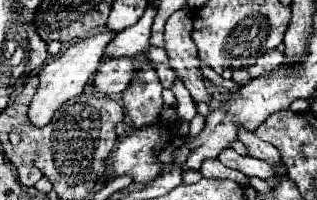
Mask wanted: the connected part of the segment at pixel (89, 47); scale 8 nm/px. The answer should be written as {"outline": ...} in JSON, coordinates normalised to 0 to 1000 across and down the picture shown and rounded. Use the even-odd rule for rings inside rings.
{"outline":[[[306,150],[300,170],[262,190],[262,200],[243,200],[243,210],[224,210],[218,240],[186,270],[167,310],[142,320],[123,360],[123,390],[129,390],[129,420],[123,420],[123,450],[117,470],[104,480],[104,510],[91,530],[91,600],[104,630],[142,630],[161,610],[167,570],[186,550],[186,530],[224,490],[237,490],[243,470],[262,460],[268,420],[300,380],[306,340],[325,320],[325,270],[331,270],[331,230],[344,220],[344,200],[356,200],[356,160],[350,150]]]}

